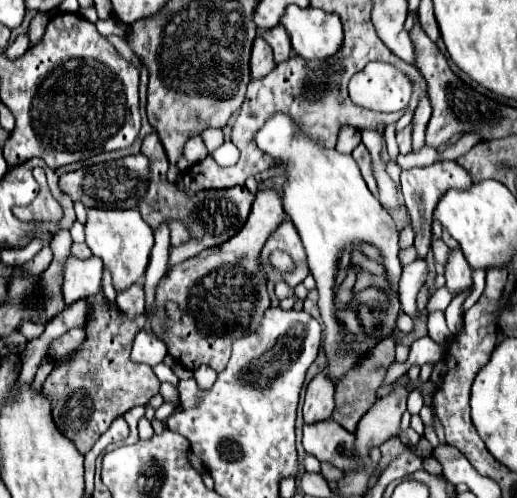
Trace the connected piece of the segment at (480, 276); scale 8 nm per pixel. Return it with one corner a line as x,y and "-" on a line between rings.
477,269
472,272
473,292
462,305
463,311
470,309
480,298
485,288
486,272
482,269

